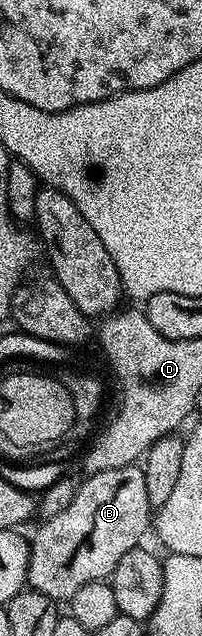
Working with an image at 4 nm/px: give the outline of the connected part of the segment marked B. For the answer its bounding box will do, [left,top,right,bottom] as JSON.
[27,464,153,603]

